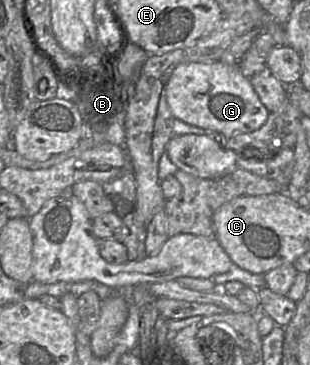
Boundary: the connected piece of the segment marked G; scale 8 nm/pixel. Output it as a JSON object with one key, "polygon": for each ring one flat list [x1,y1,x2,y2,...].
{"polygon":[[221,60,179,64,166,84,165,93,175,119,225,136,255,131,269,116,249,79]]}

